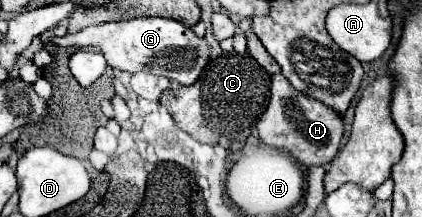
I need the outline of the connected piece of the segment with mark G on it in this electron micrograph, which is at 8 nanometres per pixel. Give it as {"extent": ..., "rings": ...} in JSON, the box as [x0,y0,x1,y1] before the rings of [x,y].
{"extent":[53,18,209,86],"rings":[[[133,18],[121,22],[105,22],[97,26],[83,28],[77,34],[67,34],[63,38],[53,38],[57,46],[75,46],[75,48],[99,48],[111,68],[125,72],[147,70],[171,80],[177,80],[183,86],[193,84],[209,60],[209,46],[205,38],[197,38],[191,28],[171,18]]]}

